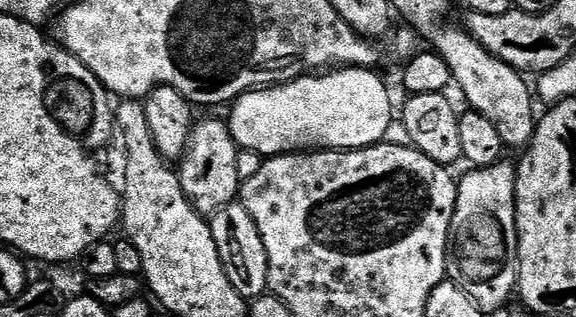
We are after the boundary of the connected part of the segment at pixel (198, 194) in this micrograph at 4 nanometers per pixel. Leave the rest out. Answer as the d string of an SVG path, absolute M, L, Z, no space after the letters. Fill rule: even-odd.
M203 120L192 127L191 141L187 143L177 171L185 198L205 218L214 216L240 199L241 181L237 174L237 154L240 151L230 127L224 121L222 124L219 120Z

